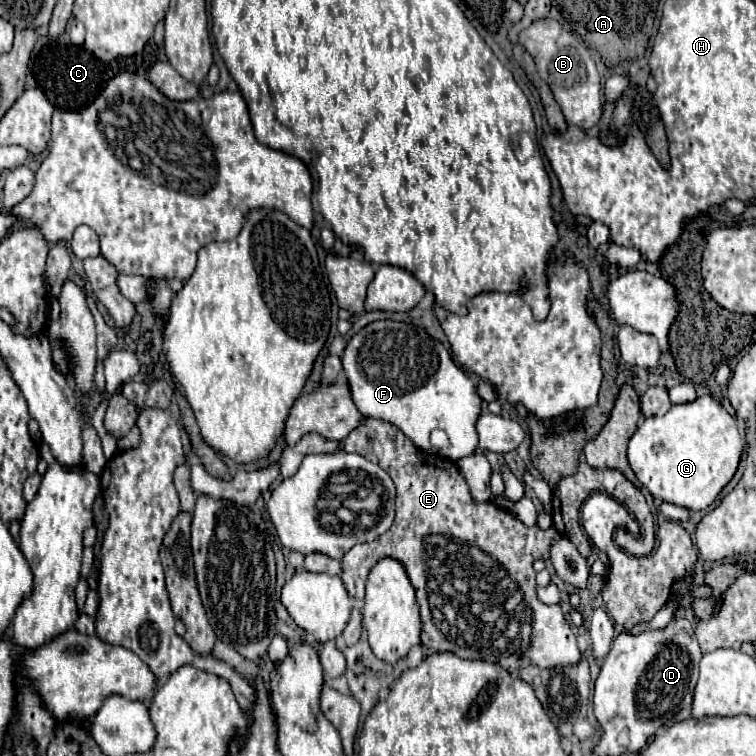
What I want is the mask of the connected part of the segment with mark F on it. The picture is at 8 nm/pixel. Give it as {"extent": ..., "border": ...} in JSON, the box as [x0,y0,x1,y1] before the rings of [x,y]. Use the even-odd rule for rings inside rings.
{"extent":[341,321,481,461],"border":[[[397,321],[369,323],[347,343],[341,361],[353,401],[365,417],[393,423],[419,449],[451,461],[459,461],[477,451],[475,423],[481,415],[477,387],[465,371],[453,363],[443,343],[431,339],[421,327]],[[435,429],[447,433],[449,447],[439,449],[431,445],[431,433]]]}

